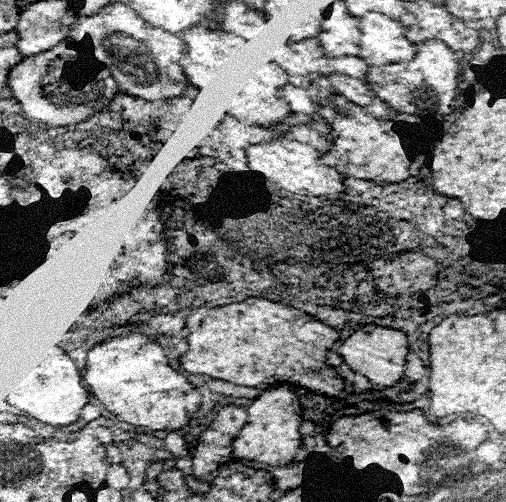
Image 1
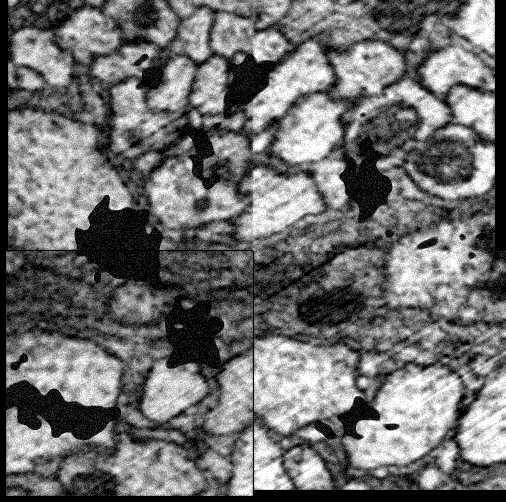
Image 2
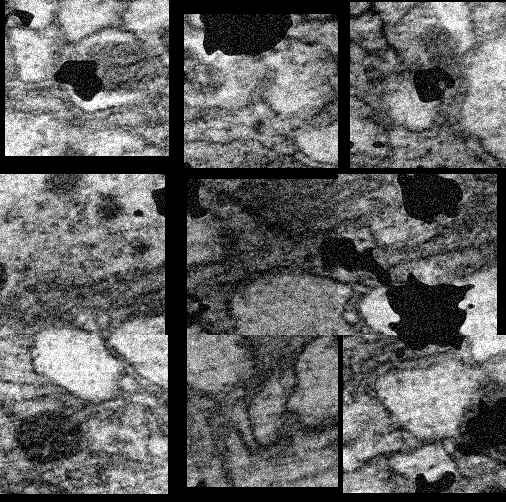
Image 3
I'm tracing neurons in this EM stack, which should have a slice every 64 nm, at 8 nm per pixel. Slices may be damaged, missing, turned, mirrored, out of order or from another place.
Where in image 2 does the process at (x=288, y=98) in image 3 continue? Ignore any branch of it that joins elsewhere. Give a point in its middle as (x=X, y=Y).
(x=313, y=128)

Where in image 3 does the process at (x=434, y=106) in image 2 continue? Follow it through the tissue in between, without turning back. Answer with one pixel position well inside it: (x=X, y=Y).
(x=206, y=72)

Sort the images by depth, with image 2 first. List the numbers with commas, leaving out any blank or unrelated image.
2, 1, 3

